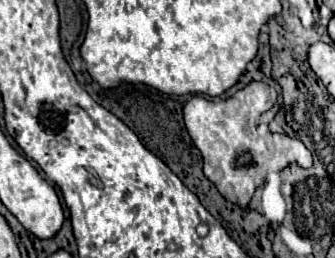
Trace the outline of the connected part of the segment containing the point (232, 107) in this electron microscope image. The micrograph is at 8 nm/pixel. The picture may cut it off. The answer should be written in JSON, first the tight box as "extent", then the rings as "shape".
{"extent":[184,82,312,208],"shape":[[[250,82],[246,88],[238,90],[226,100],[210,100],[204,96],[192,96],[184,104],[184,124],[194,140],[196,148],[202,152],[204,174],[216,184],[218,192],[246,208],[254,190],[264,184],[268,172],[282,170],[290,162],[298,162],[302,168],[310,168],[312,156],[300,140],[290,140],[282,134],[260,136],[256,132],[258,116],[276,104],[276,90],[264,82]]]}

